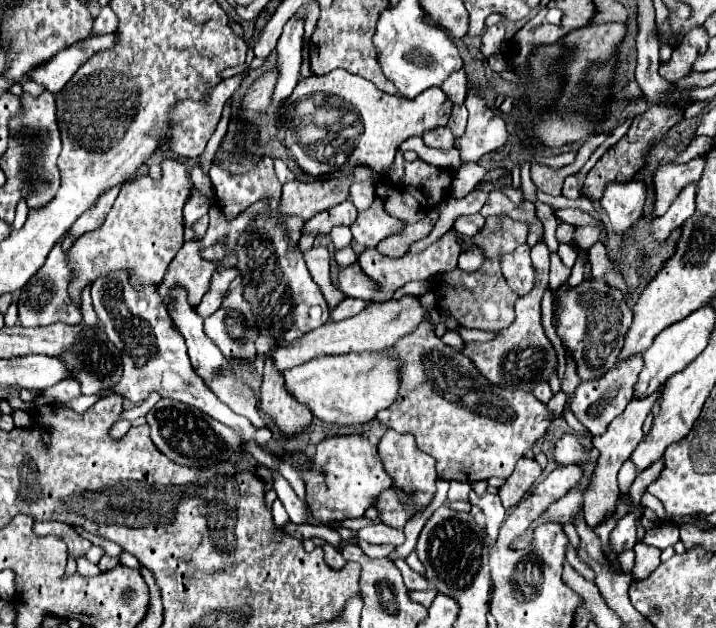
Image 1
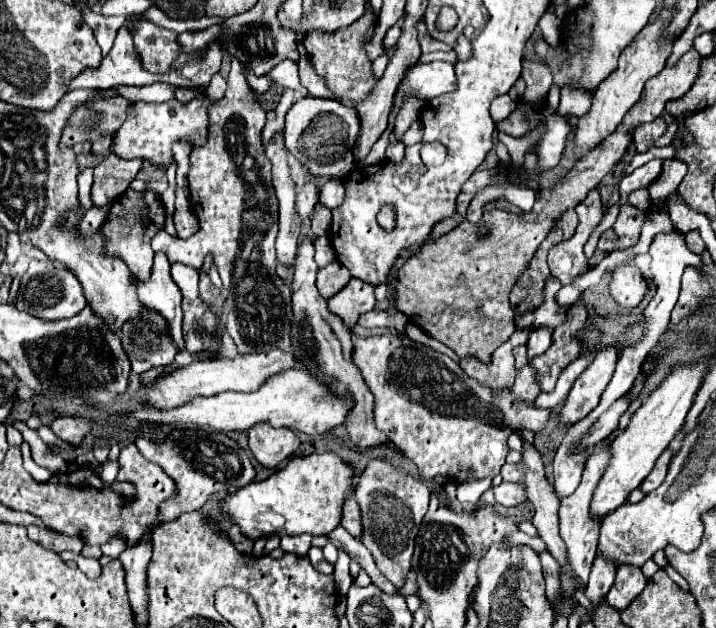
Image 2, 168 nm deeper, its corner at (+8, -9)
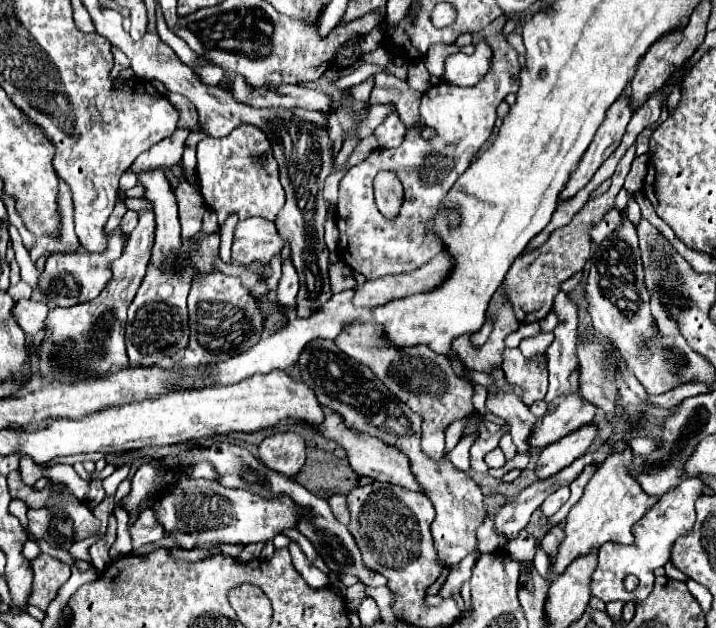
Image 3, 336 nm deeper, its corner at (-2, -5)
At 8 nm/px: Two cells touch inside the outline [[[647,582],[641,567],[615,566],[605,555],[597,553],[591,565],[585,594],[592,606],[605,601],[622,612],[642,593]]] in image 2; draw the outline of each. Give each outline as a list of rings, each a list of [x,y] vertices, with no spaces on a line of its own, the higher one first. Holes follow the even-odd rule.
[[[597,553],[591,565],[588,584],[586,584],[585,594],[590,605],[598,605],[599,602],[604,601],[608,591],[612,588],[616,573],[617,566],[605,555]]]
[[[617,566],[614,583],[604,601],[615,610],[626,609],[646,587],[648,579],[637,566]]]

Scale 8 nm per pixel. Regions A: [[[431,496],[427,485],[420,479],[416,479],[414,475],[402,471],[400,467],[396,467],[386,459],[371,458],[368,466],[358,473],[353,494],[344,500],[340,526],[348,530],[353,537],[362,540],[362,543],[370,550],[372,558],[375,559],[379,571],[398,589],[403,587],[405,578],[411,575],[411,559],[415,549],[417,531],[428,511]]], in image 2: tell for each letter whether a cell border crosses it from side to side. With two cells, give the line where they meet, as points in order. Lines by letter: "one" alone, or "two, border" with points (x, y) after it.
A: two, border (353, 494), (360, 510), (360, 523), (363, 529), (361, 538)

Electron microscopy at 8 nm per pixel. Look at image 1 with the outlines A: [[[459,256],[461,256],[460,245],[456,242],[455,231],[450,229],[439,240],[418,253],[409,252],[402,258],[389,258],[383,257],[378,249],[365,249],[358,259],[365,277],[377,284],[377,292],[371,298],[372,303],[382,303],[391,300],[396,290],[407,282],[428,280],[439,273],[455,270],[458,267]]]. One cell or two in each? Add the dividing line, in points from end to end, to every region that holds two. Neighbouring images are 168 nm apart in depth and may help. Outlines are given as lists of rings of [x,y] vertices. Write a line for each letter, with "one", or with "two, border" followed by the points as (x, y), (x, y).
A: one

